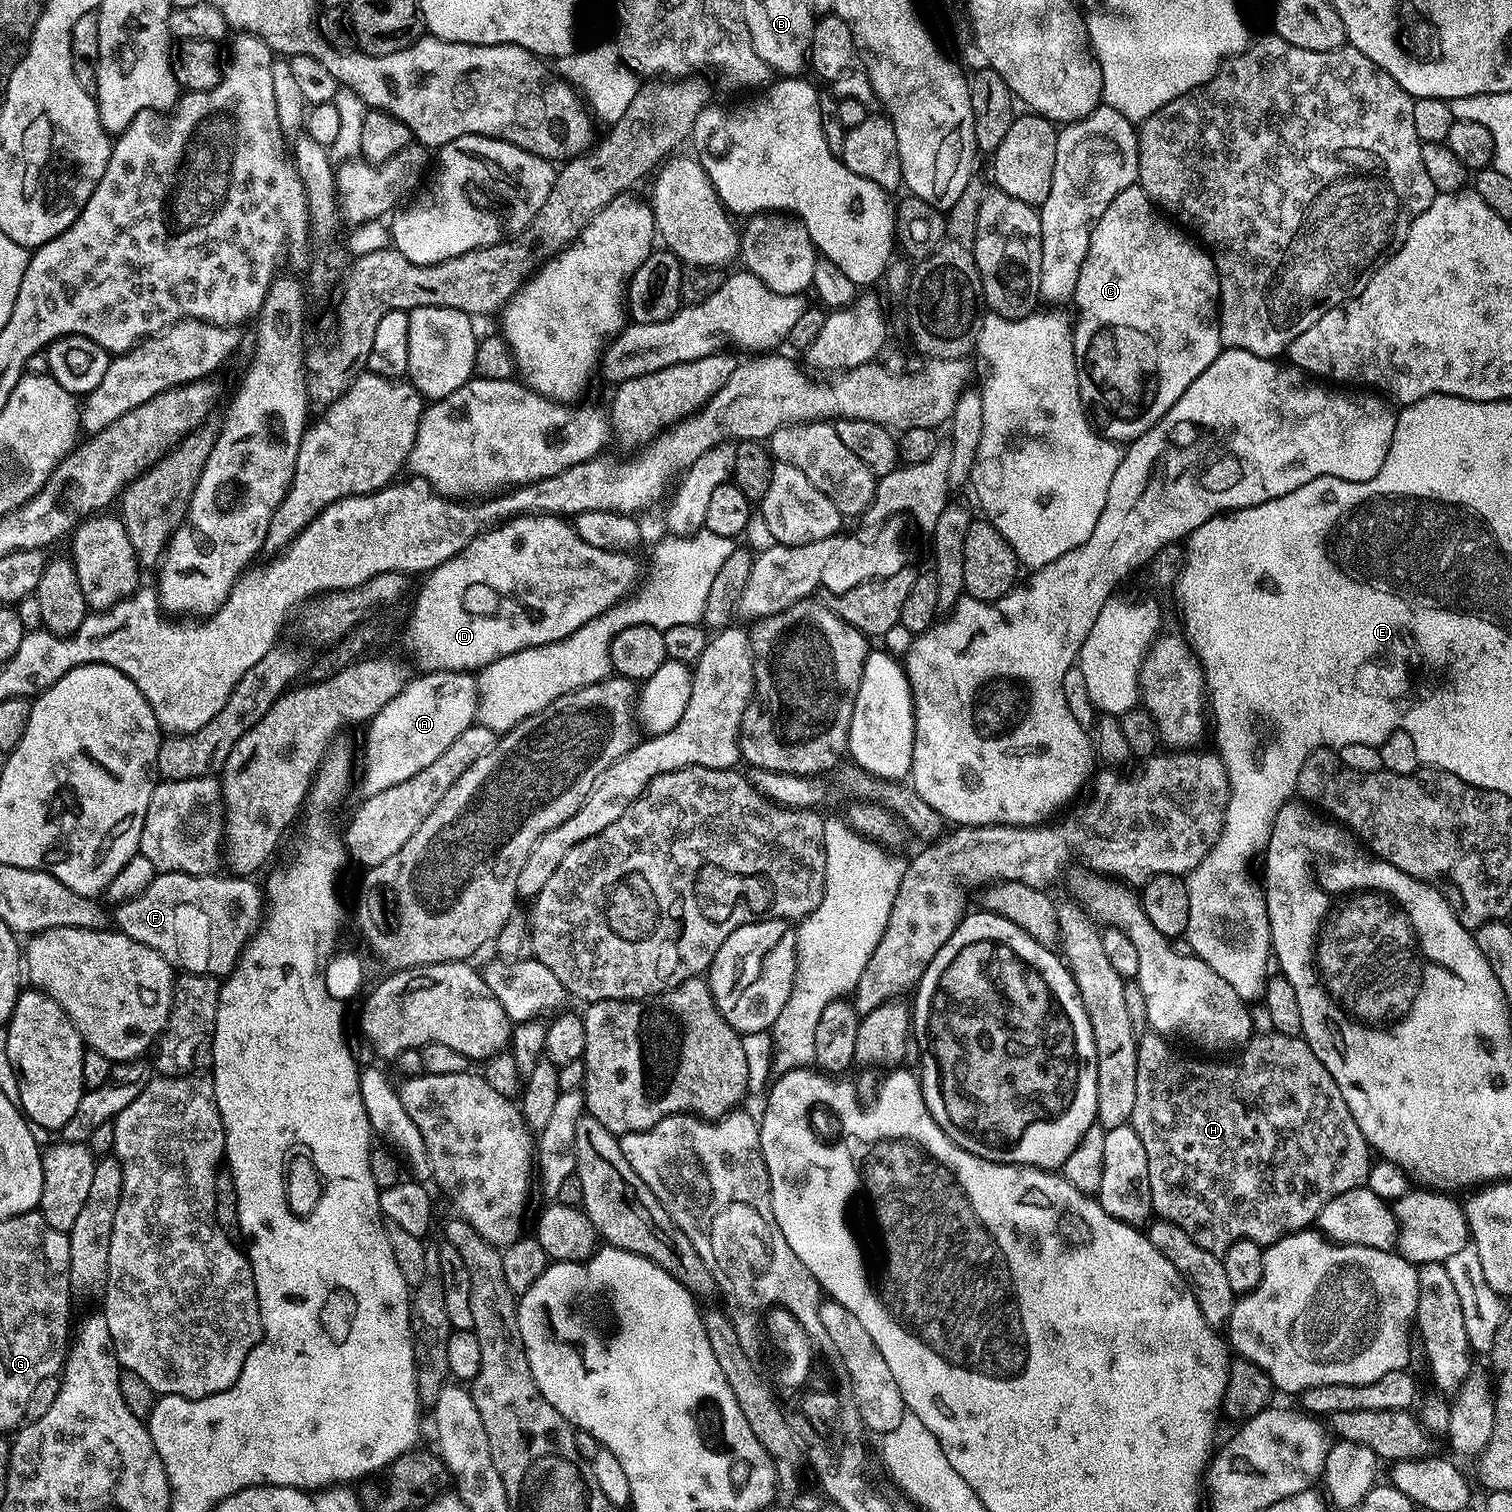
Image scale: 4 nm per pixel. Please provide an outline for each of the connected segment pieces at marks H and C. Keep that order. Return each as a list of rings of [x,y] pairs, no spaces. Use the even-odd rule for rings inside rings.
[[[1267,1030],[1253,1035],[1247,1044],[1235,1053],[1233,1060],[1195,1060],[1192,1056],[1183,1056],[1175,1048],[1169,1037],[1159,1034],[1137,1035],[1136,1053],[1138,1054],[1138,1078],[1134,1085],[1134,1114],[1131,1118],[1132,1129],[1142,1138],[1142,1147],[1146,1149],[1146,1166],[1150,1166],[1150,1198],[1153,1213],[1159,1219],[1174,1222],[1174,1226],[1182,1226],[1202,1250],[1222,1254],[1234,1242],[1249,1240],[1261,1246],[1278,1242],[1290,1232],[1303,1232],[1315,1225],[1316,1215],[1330,1202],[1330,1198],[1338,1198],[1338,1194],[1346,1194],[1351,1188],[1363,1188],[1368,1183],[1368,1175],[1374,1163],[1362,1130],[1358,1130],[1358,1122],[1354,1122],[1354,1114],[1350,1114],[1350,1106],[1346,1106],[1346,1098],[1342,1098],[1342,1090],[1338,1090],[1338,1082],[1330,1078],[1330,1070],[1318,1062],[1314,1050],[1300,1036],[1287,1036],[1275,1030]]]
[[[1139,186],[1122,190],[1092,228],[1074,295],[1076,324],[1074,320],[1072,345],[1078,394],[1085,416],[1104,439],[1137,440],[1167,414],[1190,382],[1220,356],[1219,306],[1220,279],[1211,252],[1165,219]]]

